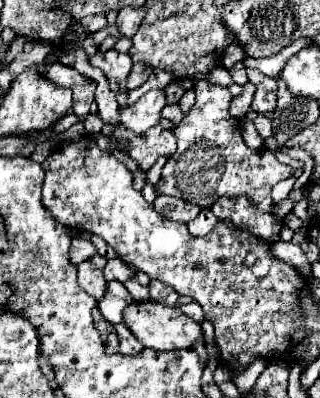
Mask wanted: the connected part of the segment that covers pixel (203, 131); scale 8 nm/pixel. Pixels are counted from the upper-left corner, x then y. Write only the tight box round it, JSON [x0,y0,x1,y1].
[156,80,294,210]

